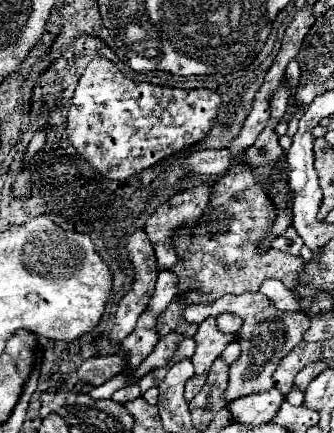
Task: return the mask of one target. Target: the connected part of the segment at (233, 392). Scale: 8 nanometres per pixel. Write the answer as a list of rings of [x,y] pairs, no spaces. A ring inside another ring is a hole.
[[[246,292],[240,296],[226,294],[210,304],[188,304],[182,310],[182,316],[190,324],[200,324],[202,316],[216,316],[222,312],[230,312],[242,318],[242,328],[238,330],[238,340],[242,346],[240,358],[230,364],[228,370],[228,388],[224,392],[224,400],[232,402],[236,398],[248,396],[248,394],[258,394],[258,392],[268,392],[274,382],[272,374],[280,360],[302,340],[304,332],[310,328],[310,320],[304,312],[282,312],[278,310],[264,294],[260,292]]]

